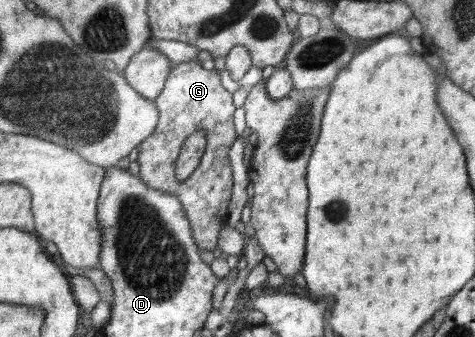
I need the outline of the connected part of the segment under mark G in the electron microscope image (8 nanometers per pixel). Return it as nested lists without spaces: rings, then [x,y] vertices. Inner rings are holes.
[[[197,61],[178,63],[176,68],[170,70],[163,90],[154,101],[159,113],[155,130],[143,140],[133,156],[140,166],[139,177],[149,188],[169,192],[181,202],[192,237],[201,251],[216,249],[219,231],[228,222],[233,186],[228,152],[239,136],[234,127],[236,107],[232,95],[221,85],[216,69],[206,70]],[[198,130],[205,133],[206,149],[193,173],[184,181],[178,181],[175,162],[179,150],[185,139]]]

